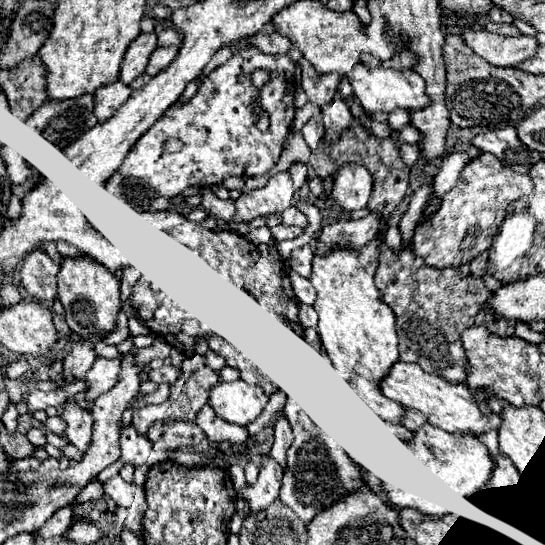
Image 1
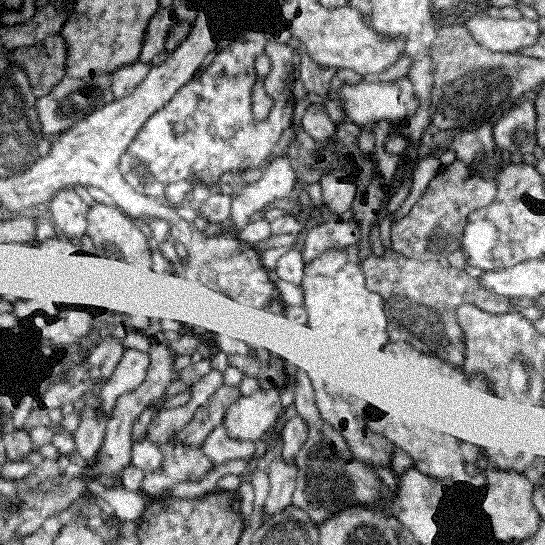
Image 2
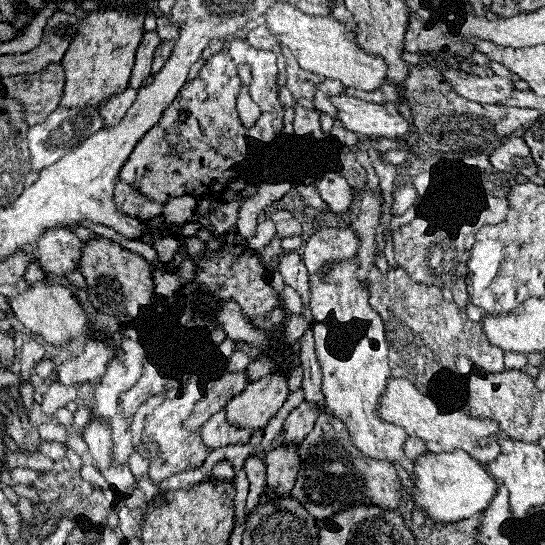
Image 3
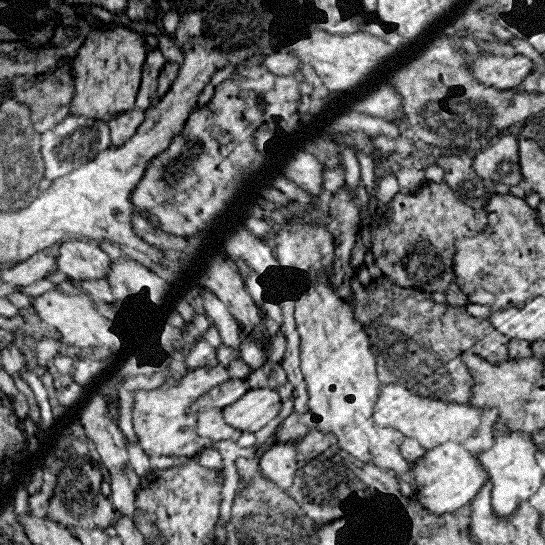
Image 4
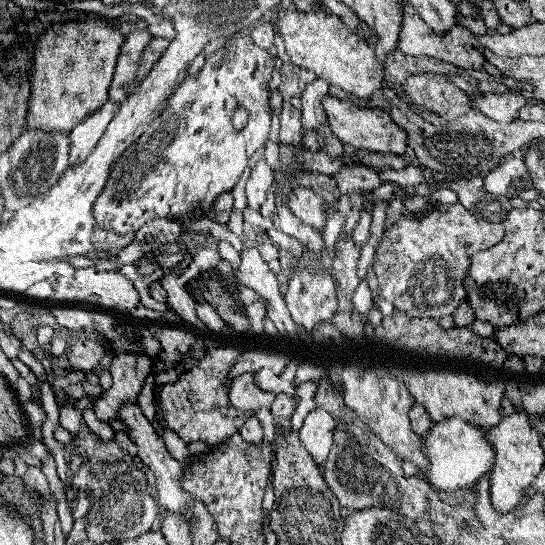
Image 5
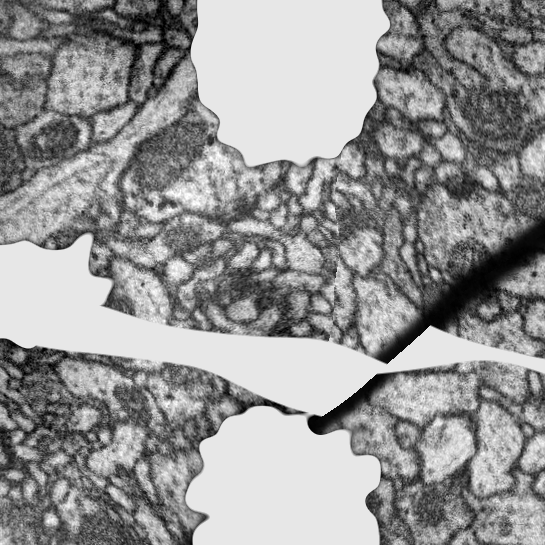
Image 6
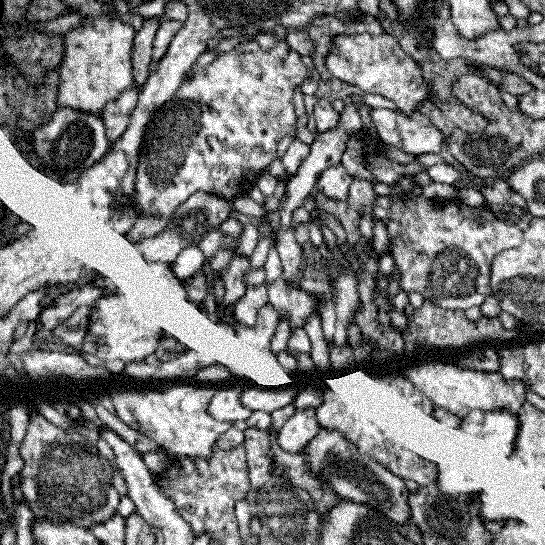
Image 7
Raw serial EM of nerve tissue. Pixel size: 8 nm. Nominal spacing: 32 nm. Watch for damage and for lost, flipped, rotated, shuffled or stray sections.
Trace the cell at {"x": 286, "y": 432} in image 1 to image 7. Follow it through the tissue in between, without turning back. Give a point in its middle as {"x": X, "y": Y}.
{"x": 311, "y": 397}

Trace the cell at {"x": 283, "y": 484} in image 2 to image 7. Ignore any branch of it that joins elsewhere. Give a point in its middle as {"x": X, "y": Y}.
{"x": 293, "y": 436}

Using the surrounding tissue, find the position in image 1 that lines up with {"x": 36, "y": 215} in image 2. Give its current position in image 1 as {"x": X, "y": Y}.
{"x": 7, "y": 283}

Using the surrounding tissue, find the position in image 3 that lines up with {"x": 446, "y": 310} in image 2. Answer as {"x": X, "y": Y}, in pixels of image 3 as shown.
{"x": 443, "y": 355}

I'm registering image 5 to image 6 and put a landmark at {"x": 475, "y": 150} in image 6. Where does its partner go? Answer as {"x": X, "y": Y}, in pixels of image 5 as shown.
{"x": 440, "y": 176}

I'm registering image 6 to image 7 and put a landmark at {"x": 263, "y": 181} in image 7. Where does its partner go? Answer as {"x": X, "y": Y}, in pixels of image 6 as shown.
{"x": 267, "y": 202}

